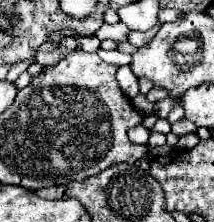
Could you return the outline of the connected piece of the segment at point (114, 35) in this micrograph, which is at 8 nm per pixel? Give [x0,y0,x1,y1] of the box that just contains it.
[95,21,129,41]

